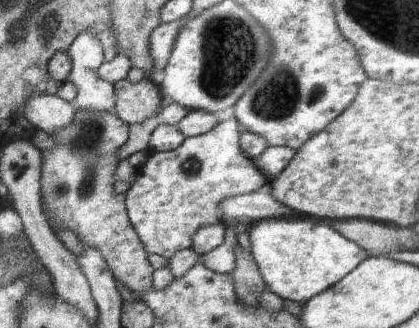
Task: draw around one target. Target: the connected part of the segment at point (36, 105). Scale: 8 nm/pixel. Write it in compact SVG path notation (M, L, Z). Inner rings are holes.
M52 94L32 95L23 107L24 116L39 130L44 130L49 135L56 135L75 121L76 108L72 103L62 100Z

